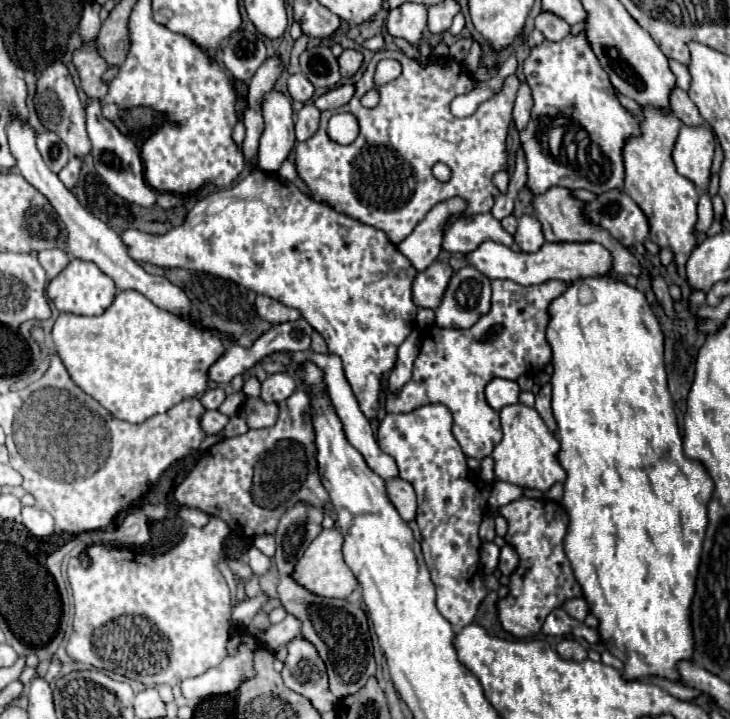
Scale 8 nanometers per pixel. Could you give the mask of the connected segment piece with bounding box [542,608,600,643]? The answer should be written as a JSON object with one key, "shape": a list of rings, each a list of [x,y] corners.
{"shape":[[[557,608],[551,612],[545,619],[542,632],[549,636],[566,636],[584,637],[588,643],[598,643],[598,631],[586,627],[584,623],[576,621],[570,617],[562,608]]]}

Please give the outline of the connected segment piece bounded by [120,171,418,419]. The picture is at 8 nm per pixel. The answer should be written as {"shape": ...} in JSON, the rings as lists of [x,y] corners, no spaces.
{"shape":[[[256,171],[230,189],[214,191],[198,201],[186,215],[184,223],[166,235],[150,235],[136,229],[126,229],[120,237],[128,247],[130,257],[138,263],[182,267],[188,271],[202,271],[214,277],[224,277],[246,289],[276,297],[276,301],[284,301],[284,305],[298,309],[302,317],[326,339],[328,351],[342,359],[346,379],[360,401],[362,413],[368,419],[376,417],[378,409],[382,407],[382,373],[394,367],[398,347],[414,329],[418,313],[410,291],[416,269],[396,249],[396,245],[390,243],[384,231],[340,215],[326,203],[316,203],[308,195],[300,193],[292,181]]]}

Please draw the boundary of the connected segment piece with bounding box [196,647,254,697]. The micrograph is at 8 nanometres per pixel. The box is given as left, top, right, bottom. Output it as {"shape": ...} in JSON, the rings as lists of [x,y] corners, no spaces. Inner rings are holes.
{"shape":[[[240,647],[238,655],[226,657],[220,665],[208,669],[204,675],[196,679],[198,697],[234,693],[240,687],[240,683],[252,675],[254,675],[252,653],[246,647]]]}

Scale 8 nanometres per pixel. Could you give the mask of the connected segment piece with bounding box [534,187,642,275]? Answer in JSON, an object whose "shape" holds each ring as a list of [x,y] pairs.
{"shape":[[[552,187],[544,195],[534,195],[534,215],[542,223],[542,231],[544,231],[544,237],[546,237],[548,243],[584,243],[584,241],[600,243],[600,245],[604,245],[610,251],[610,255],[612,255],[612,269],[616,273],[628,275],[628,267],[638,267],[636,275],[640,275],[642,267],[640,267],[638,259],[626,247],[622,247],[608,231],[600,229],[598,225],[592,225],[582,215],[582,207],[584,207],[584,203],[574,199],[570,195],[570,191],[562,189],[562,187]]]}

